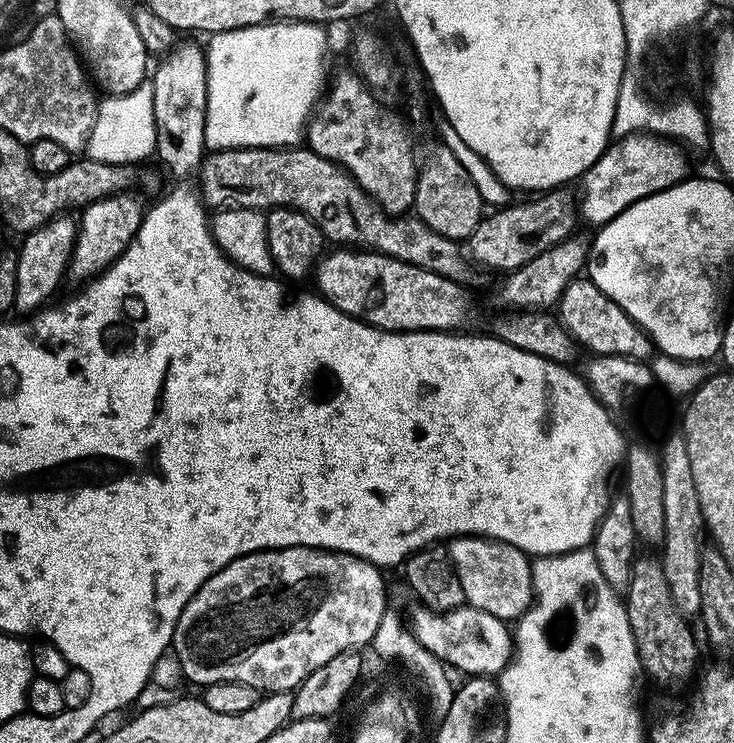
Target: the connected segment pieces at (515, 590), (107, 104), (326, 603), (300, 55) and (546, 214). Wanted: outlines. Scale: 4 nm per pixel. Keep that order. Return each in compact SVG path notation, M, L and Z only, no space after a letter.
M483 536L453 537L447 550L454 562L465 601L505 622L515 622L532 606L532 560L527 552Z
M151 83L139 84L134 91L121 96L105 95L97 103L94 126L90 130L86 149L87 159L107 164L139 165L140 160L146 159L148 155L151 157L155 150L156 127Z
M270 548L263 552L251 552L240 556L234 562L230 562L222 570L215 572L212 577L199 588L186 602L182 614L176 623L176 629L172 635L171 651L176 651L176 660L184 671L188 680L193 680L199 686L207 686L214 682L246 682L246 686L254 686L265 693L292 692L299 688L318 666L326 666L330 658L338 658L343 652L355 652L369 647L378 634L378 622L382 622L384 613L389 611L388 592L384 589L385 573L377 565L369 560L360 560L356 556L347 556L345 552L330 552L327 548Z
M290 20L287 22L267 22L260 25L250 25L248 28L234 29L229 32L224 32L218 36L215 41L217 44L207 45L206 59L208 61L208 105L206 106L206 118L204 119L204 146L208 150L219 150L221 148L286 148L296 146L301 143L302 137L306 132L306 125L309 116L312 115L318 101L321 99L322 93L326 88L326 76L324 80L324 59L328 56L328 36L323 32L325 30L319 23L309 24L302 21Z
M548 190L537 196L540 196L537 200L528 200L525 204L512 202L497 207L481 219L466 241L466 252L473 265L507 274L530 262L530 258L538 258L542 250L550 250L550 246L573 235L576 220L578 224L578 208L573 197L571 200L564 190Z

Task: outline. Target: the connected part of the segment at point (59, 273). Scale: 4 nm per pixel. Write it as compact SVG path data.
M71 215L56 216L21 239L24 241L16 252L18 278L14 278L14 309L21 317L39 312L53 299L51 296L55 294L56 287L65 283L72 247L76 241L76 226L77 221Z

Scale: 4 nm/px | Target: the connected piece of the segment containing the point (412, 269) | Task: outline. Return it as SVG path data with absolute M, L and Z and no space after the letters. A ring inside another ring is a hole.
M332 250L327 254L319 257L318 263L314 269L314 277L316 276L316 288L315 291L324 299L332 301L338 310L342 310L347 316L352 316L355 320L363 320L365 324L372 324L376 328L380 328L384 332L446 332L449 330L460 330L464 323L468 320L468 315L472 312L472 300L469 289L467 287L455 284L450 278L446 278L442 274L434 274L430 270L422 270L418 266L410 266L406 262L402 262L398 258L390 258L389 256L383 256L380 252L374 252L371 250Z

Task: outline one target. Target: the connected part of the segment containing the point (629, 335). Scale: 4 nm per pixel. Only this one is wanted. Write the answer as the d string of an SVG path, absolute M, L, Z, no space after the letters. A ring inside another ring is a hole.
M577 278L569 282L558 301L560 327L576 339L581 349L589 348L596 356L624 356L626 359L647 361L653 355L654 345L643 330L635 324L594 282L587 278Z

